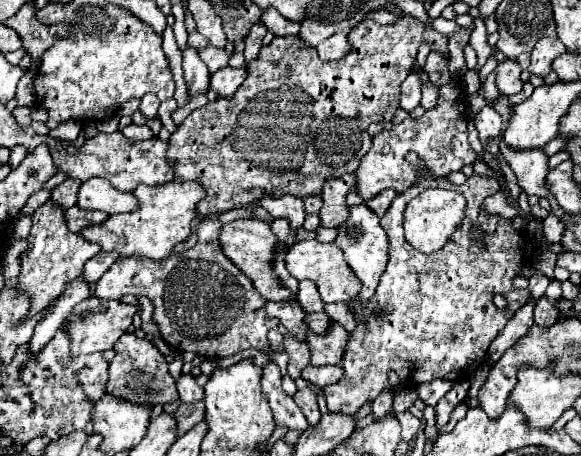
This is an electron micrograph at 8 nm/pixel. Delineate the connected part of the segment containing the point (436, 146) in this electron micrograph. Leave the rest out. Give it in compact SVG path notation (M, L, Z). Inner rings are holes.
M452 80L448 86L442 86L436 106L426 110L422 118L406 118L400 124L394 124L390 130L382 130L374 136L372 148L362 158L356 174L356 186L364 202L372 200L372 196L380 194L386 188L396 192L404 192L408 186L414 184L414 168L404 160L408 152L416 152L420 158L426 160L426 166L436 177L446 177L450 172L458 172L466 164L474 164L476 154L468 144L466 122L468 122L468 108L466 108L466 92L462 82Z

